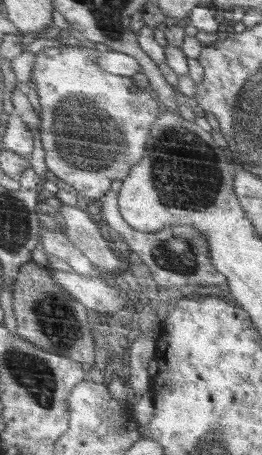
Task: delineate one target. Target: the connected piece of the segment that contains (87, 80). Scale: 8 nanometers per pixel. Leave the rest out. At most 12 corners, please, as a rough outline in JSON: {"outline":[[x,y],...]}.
{"outline":[[88,48],[30,80],[47,168],[102,200],[143,158],[160,103]]}

